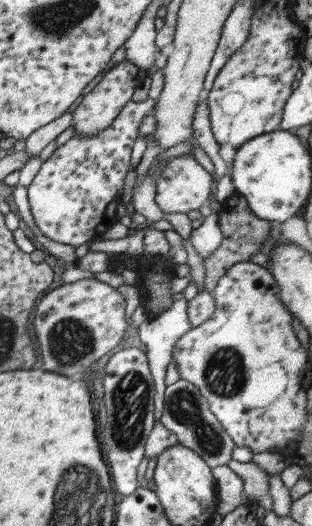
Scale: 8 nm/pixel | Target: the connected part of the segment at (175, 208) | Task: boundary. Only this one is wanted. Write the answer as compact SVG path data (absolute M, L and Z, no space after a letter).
M194 156L176 157L168 161L157 178L155 202L163 213L190 213L208 203L212 182L212 175L197 163Z

